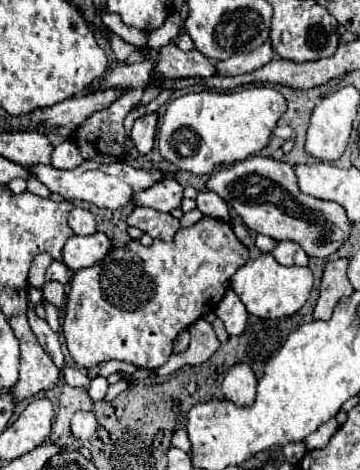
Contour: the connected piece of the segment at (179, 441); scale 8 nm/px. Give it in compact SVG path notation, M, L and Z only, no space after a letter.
M182 429L176 431L176 435L172 437L172 445L178 447L178 449L182 449L182 451L186 451L186 453L192 453L192 443L190 443L186 431L182 431Z

